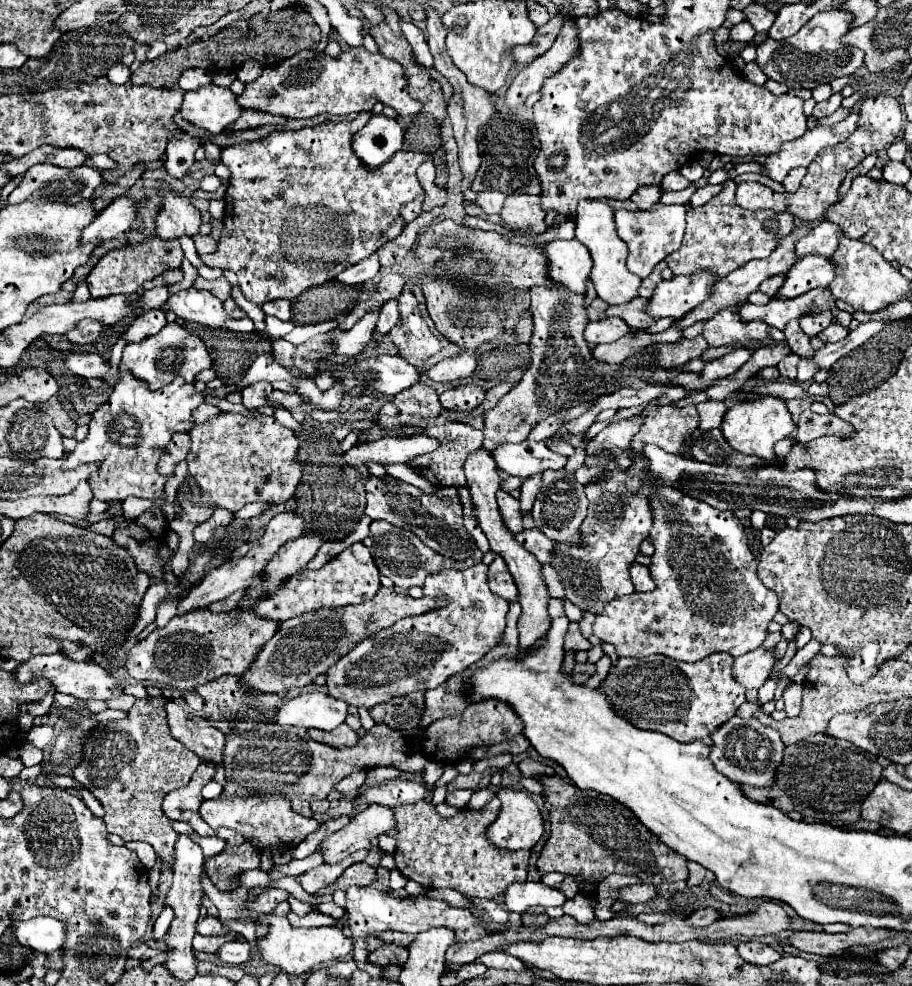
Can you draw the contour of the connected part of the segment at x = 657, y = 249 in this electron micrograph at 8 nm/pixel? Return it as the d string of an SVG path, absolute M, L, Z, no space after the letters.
M665 205L657 211L617 211L617 235L629 245L627 267L641 279L649 277L649 273L673 251L681 247L683 229L685 229L685 205Z

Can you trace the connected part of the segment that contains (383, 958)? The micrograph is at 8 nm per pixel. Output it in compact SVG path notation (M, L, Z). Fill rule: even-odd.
M383 945L381 949L375 949L373 953L369 953L367 961L387 967L387 965L405 965L407 961L407 947L401 945Z

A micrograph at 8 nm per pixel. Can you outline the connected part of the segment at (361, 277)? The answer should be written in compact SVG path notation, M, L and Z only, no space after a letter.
M373 253L371 257L363 259L361 263L341 271L335 281L339 283L345 283L345 285L355 285L355 283L367 283L367 281L373 281L379 273L379 259L377 259L377 253Z

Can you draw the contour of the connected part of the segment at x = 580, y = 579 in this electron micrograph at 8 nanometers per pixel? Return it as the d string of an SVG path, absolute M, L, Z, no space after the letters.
M617 471L609 481L593 483L585 487L589 499L589 511L581 525L581 537L585 541L583 547L557 543L553 567L559 573L559 579L567 591L567 599L577 605L581 611L589 611L593 615L601 613L601 609L619 595L631 595L633 583L629 577L629 565L635 561L639 553L639 543L647 537L653 517L647 495L653 491L649 485L641 489L637 495L629 495L625 487L627 471Z

